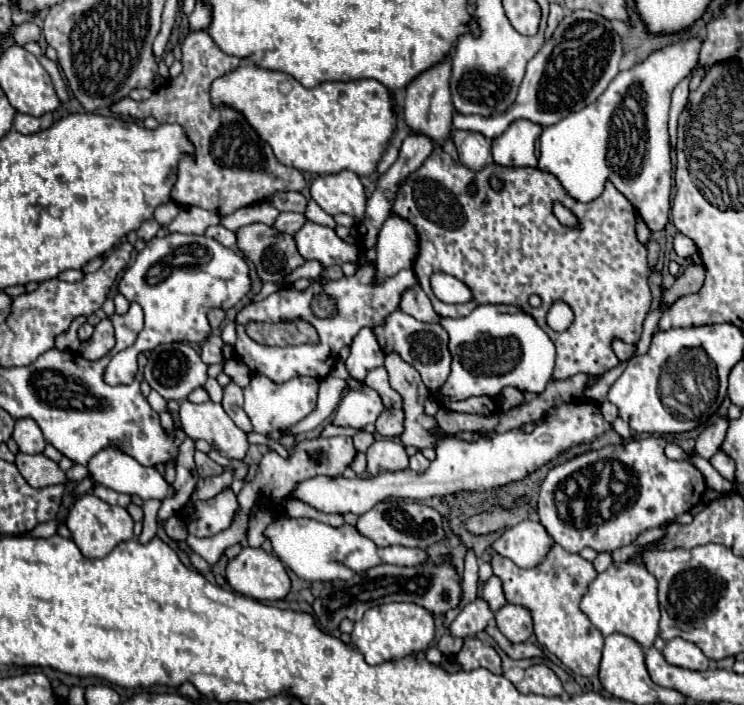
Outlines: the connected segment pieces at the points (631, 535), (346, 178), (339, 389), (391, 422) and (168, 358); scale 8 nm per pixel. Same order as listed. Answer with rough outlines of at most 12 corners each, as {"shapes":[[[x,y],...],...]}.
{"shapes":[[[664,437],[552,467],[554,543],[614,551],[706,491]],[[354,171],[316,177],[310,195],[328,215],[364,217]],[[336,377],[320,381],[318,407],[282,431],[298,435],[316,429],[336,409],[348,383]],[[385,408],[375,422],[384,437],[404,431],[404,411]],[[164,343],[146,363],[148,385],[184,401],[208,379],[188,343]]]}

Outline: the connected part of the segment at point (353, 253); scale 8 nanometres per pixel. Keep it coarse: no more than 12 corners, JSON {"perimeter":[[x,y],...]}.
{"perimeter":[[306,221],[294,235],[304,259],[324,267],[356,263],[358,247]]}

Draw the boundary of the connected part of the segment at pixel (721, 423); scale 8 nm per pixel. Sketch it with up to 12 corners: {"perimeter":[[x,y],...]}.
{"perimeter":[[718,417],[696,439],[696,453],[710,459],[722,445],[728,419]]}

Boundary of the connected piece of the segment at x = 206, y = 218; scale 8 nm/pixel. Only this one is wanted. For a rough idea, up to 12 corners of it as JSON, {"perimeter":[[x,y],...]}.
{"perimeter":[[180,207],[168,231],[202,235],[218,225],[216,213],[200,207]]}

